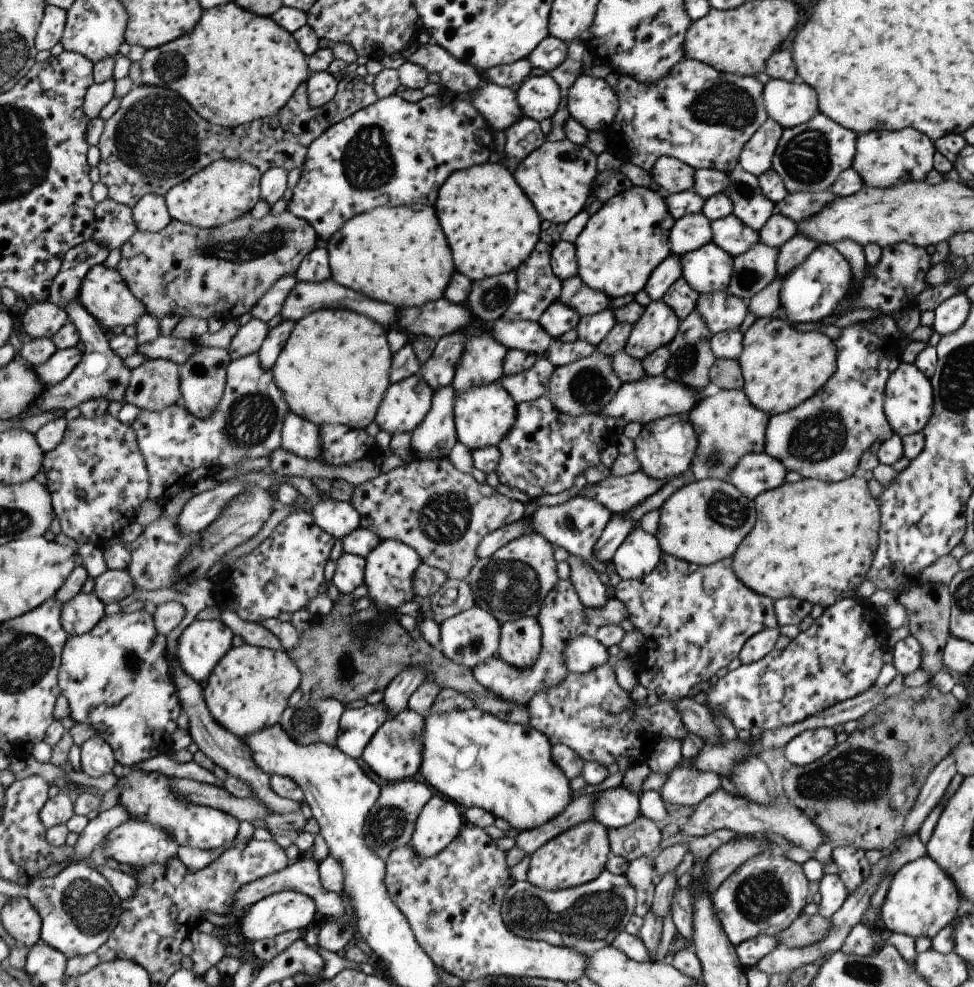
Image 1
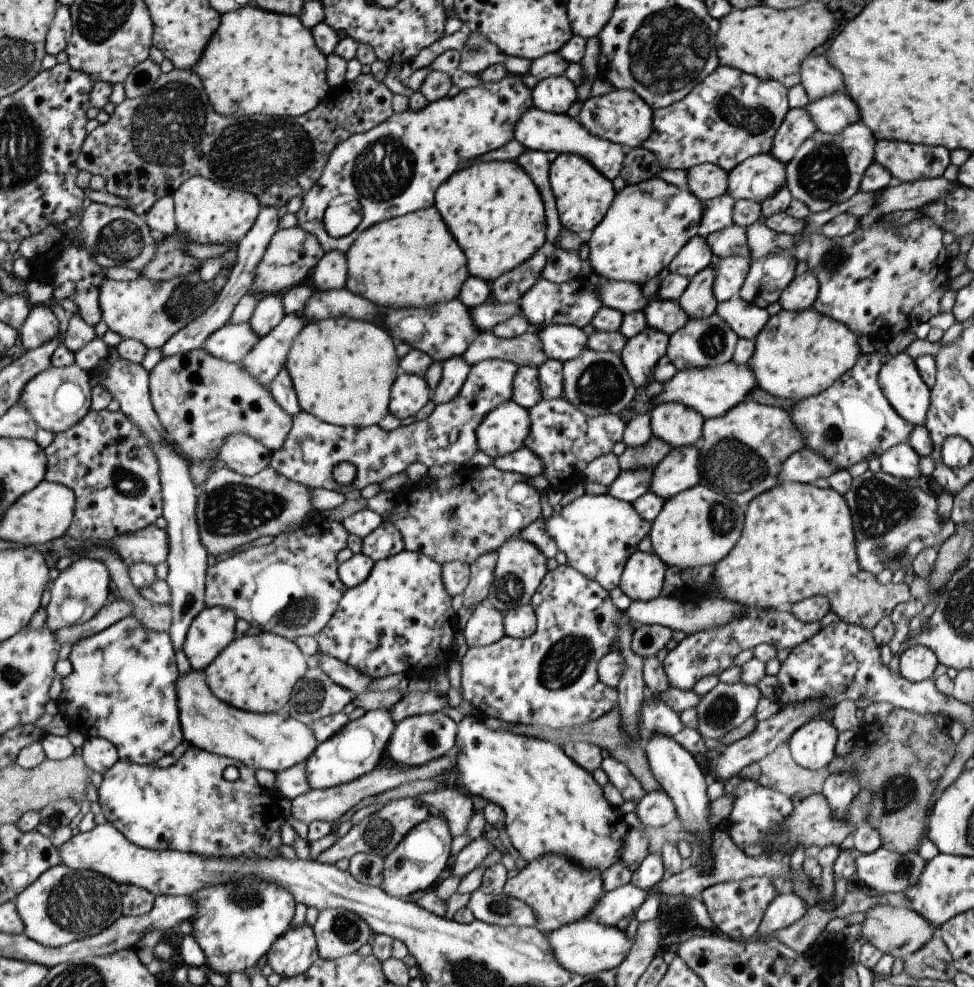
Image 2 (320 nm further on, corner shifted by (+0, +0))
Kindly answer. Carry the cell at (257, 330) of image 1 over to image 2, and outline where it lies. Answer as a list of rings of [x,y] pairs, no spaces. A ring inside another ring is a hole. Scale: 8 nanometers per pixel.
[[[282,294],[275,296],[262,296],[256,304],[253,314],[248,321],[249,328],[255,332],[257,338],[267,335],[276,328],[284,318],[281,306]]]

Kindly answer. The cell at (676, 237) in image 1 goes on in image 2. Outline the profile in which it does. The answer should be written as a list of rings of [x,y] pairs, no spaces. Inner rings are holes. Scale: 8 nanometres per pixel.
[[[732,225],[721,228],[717,232],[707,234],[705,242],[712,255],[718,258],[729,256],[749,257],[749,248],[745,242],[745,227]]]

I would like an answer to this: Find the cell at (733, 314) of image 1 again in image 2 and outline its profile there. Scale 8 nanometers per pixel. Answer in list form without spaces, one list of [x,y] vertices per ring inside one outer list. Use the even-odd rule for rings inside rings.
[[[738,296],[718,303],[714,314],[717,314],[721,322],[727,324],[738,338],[743,339],[755,338],[770,318],[765,309],[757,308],[755,304],[749,304]]]

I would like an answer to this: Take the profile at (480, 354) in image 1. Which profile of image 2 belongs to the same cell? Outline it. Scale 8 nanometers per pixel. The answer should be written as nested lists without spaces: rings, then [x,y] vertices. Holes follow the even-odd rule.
[[[500,359],[483,360],[471,365],[453,400],[435,406],[424,420],[400,425],[391,432],[384,432],[377,425],[367,428],[339,427],[320,422],[311,414],[299,410],[282,448],[271,454],[268,466],[306,489],[323,488],[344,495],[371,484],[380,484],[393,474],[405,471],[413,462],[422,463],[427,469],[447,463],[465,465],[477,451],[475,428],[481,418],[497,404],[511,400],[512,381],[517,368],[513,362]],[[339,462],[355,466],[355,480],[347,486],[337,484],[331,476],[333,466]]]

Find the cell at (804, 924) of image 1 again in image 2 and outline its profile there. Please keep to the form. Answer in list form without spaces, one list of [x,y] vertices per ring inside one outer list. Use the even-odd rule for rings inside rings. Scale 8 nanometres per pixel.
[[[877,905],[865,910],[863,913],[864,919],[859,924],[859,936],[863,938],[864,942],[871,944],[881,953],[893,956],[893,959],[904,959],[909,954],[916,952],[927,942],[927,938],[931,938],[937,931],[937,928],[925,922],[925,918],[917,916],[913,910],[903,907]]]

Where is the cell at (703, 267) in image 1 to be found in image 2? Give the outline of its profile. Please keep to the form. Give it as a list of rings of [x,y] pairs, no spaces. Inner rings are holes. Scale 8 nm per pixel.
[[[729,256],[726,258],[717,257],[717,262],[712,263],[712,294],[717,303],[738,295],[751,261],[749,257]]]

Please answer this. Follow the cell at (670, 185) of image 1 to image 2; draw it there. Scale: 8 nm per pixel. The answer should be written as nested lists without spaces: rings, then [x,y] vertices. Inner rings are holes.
[[[715,164],[691,166],[686,172],[686,189],[699,201],[710,200],[726,194],[727,173]]]

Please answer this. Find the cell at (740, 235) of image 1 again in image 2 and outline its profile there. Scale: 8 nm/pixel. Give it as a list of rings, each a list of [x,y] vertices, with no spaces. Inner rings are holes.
[[[923,217],[911,220],[902,226],[885,226],[876,221],[869,228],[857,227],[850,234],[838,237],[836,240],[825,238],[820,232],[809,236],[775,233],[757,221],[745,227],[745,242],[751,260],[783,250],[789,252],[789,256],[793,256],[793,260],[797,260],[797,263],[807,264],[808,271],[815,274],[819,284],[818,299],[812,306],[815,312],[845,324],[858,337],[871,337],[875,332],[885,330],[887,342],[893,336],[904,331],[913,331],[919,324],[927,323],[929,318],[940,314],[939,300],[949,284],[949,259],[945,256],[941,236],[943,236],[941,230],[929,218]]]

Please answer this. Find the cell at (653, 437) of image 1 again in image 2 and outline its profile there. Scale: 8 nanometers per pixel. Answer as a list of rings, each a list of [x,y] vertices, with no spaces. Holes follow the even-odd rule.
[[[661,403],[647,414],[651,436],[669,444],[671,449],[693,446],[701,438],[704,419],[683,404]]]

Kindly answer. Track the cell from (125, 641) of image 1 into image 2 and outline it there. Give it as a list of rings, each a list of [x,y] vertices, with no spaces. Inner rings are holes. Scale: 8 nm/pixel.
[[[133,616],[120,619],[112,626],[77,640],[71,646],[67,660],[71,672],[60,678],[61,694],[57,699],[61,718],[67,720],[70,730],[77,731],[84,738],[100,737],[113,744],[118,761],[127,761],[137,765],[152,765],[184,742],[179,728],[179,714],[175,687],[178,672],[171,648],[169,636],[165,632],[156,632],[142,628]]]

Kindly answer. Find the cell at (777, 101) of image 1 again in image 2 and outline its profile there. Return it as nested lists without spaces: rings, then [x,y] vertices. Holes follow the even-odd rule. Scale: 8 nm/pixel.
[[[843,91],[833,92],[815,102],[807,102],[803,110],[809,114],[813,126],[821,132],[835,134],[849,124],[859,121],[859,110]]]

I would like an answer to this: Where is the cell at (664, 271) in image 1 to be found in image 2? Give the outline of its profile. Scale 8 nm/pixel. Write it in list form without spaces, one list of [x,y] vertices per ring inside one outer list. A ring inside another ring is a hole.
[[[696,235],[675,254],[666,268],[671,274],[676,273],[691,279],[697,272],[701,272],[711,264],[712,256],[705,239]]]

